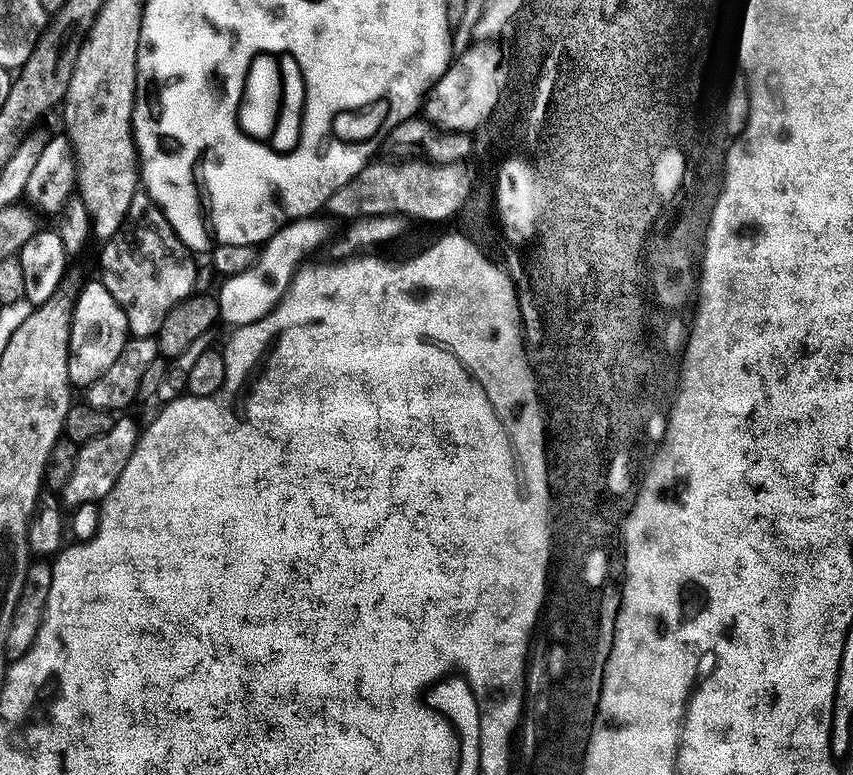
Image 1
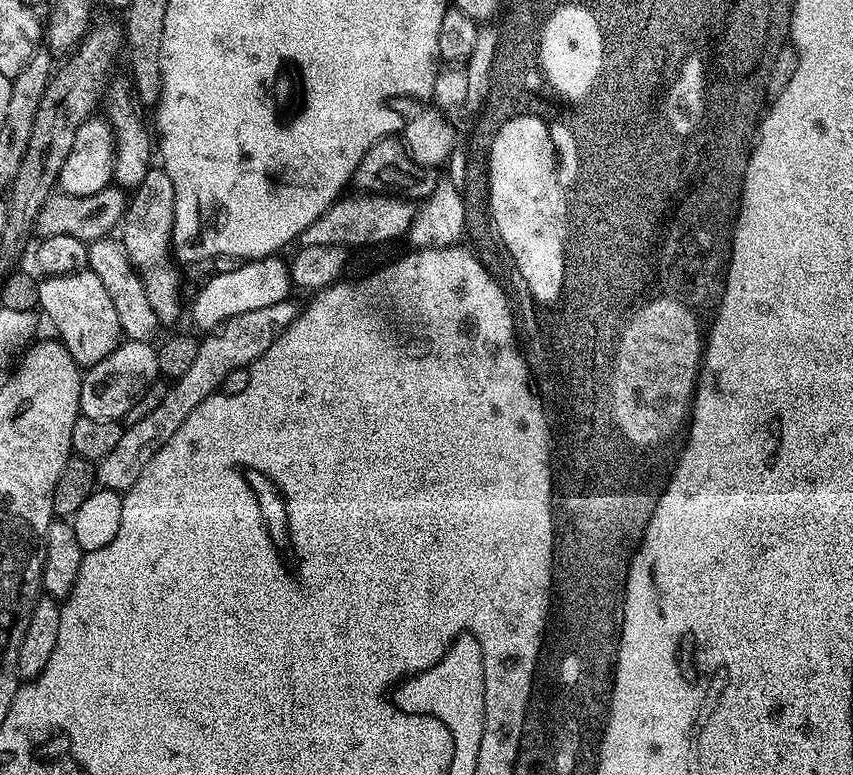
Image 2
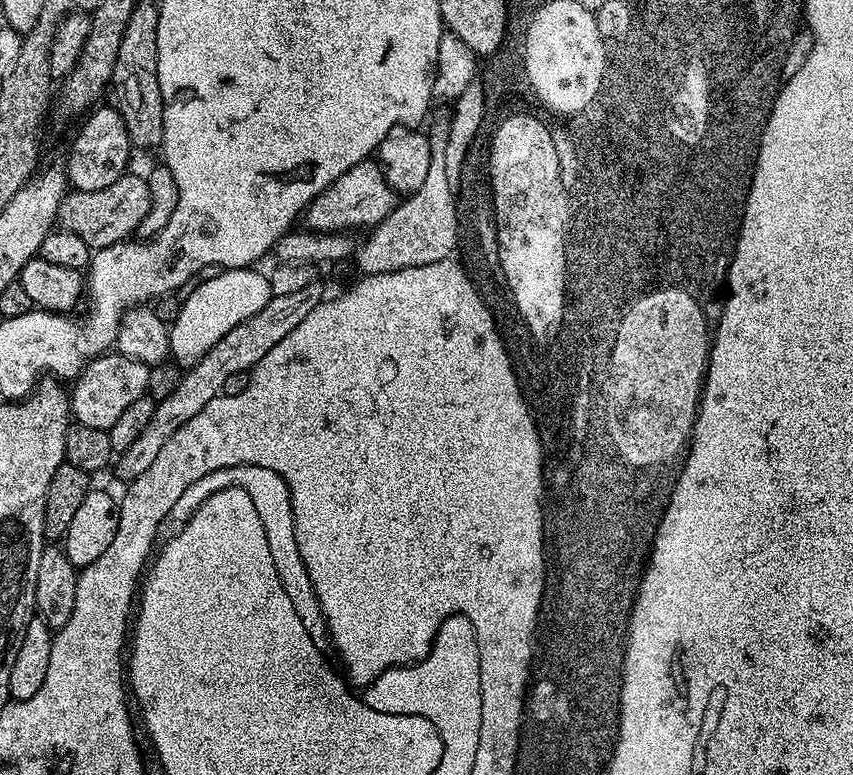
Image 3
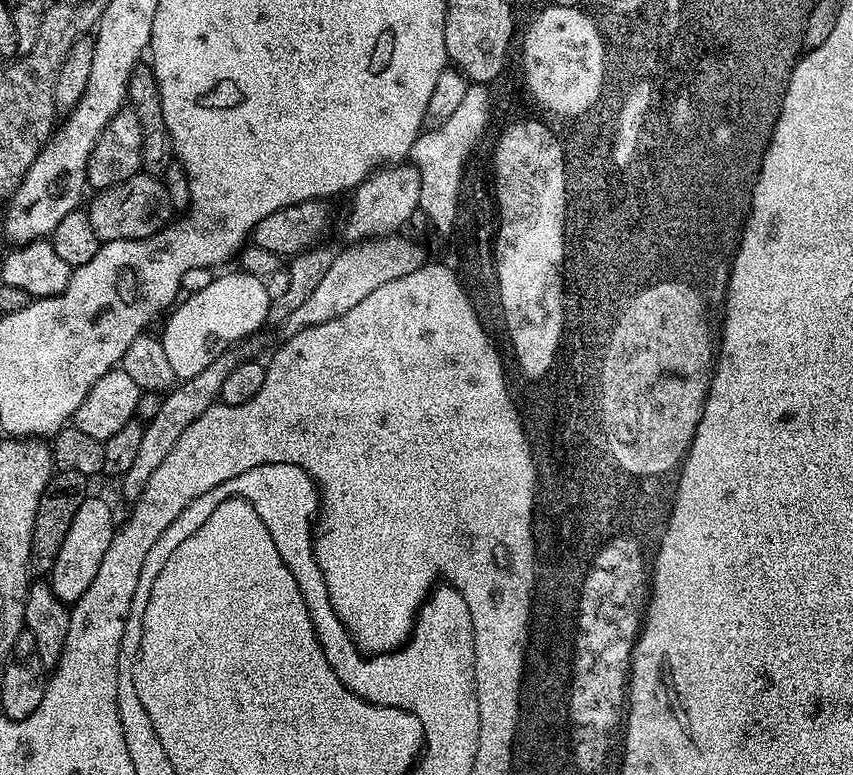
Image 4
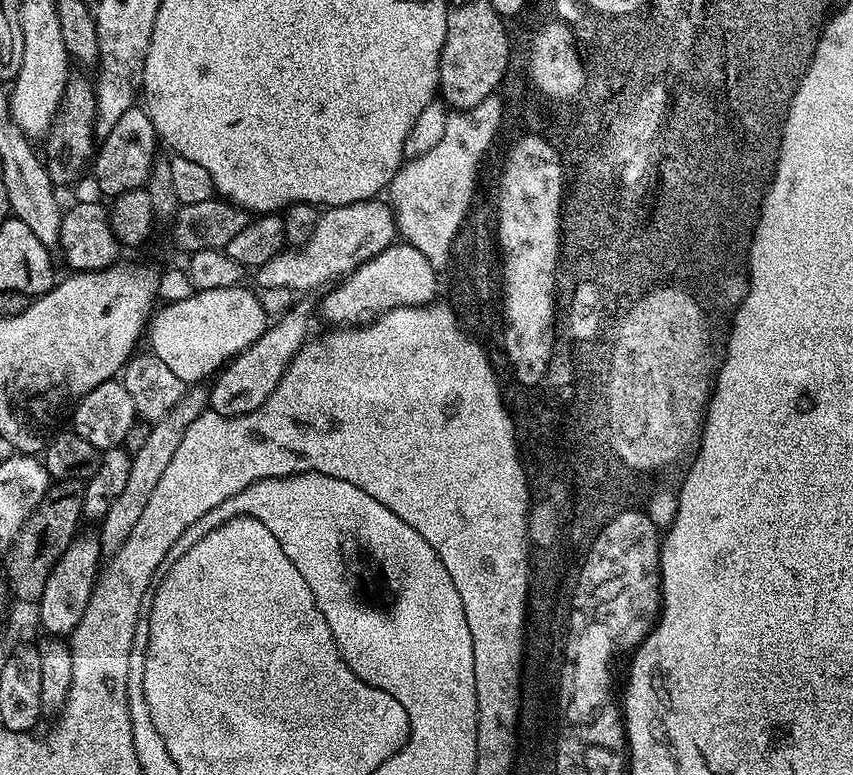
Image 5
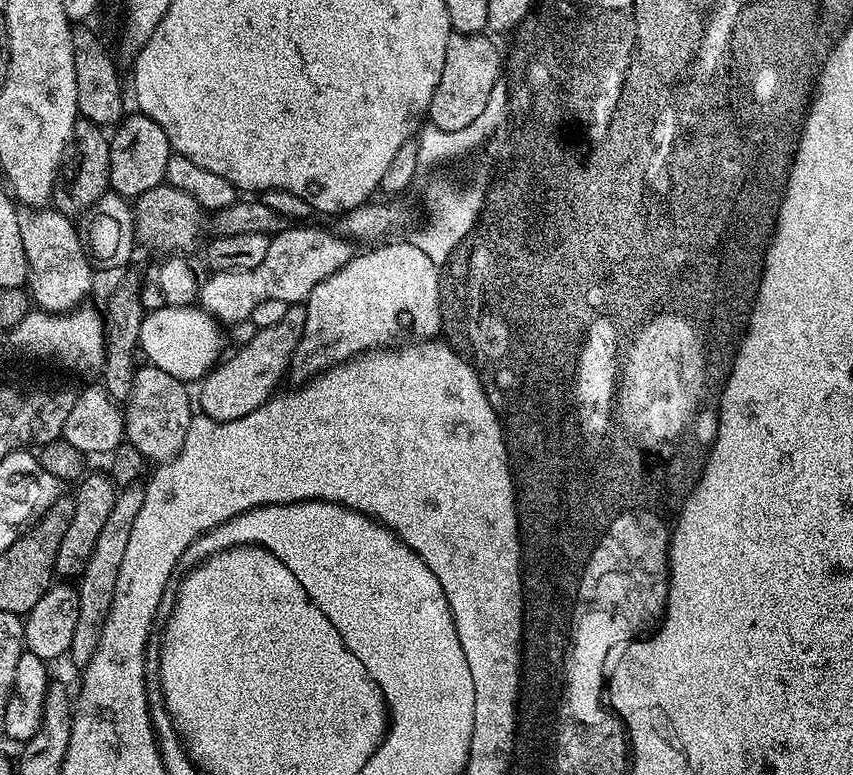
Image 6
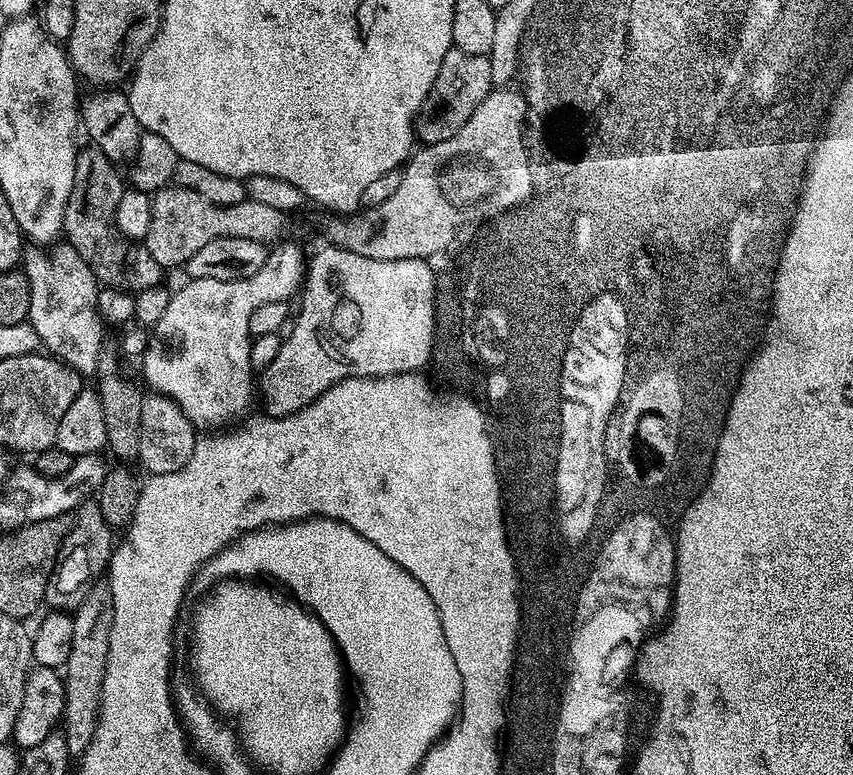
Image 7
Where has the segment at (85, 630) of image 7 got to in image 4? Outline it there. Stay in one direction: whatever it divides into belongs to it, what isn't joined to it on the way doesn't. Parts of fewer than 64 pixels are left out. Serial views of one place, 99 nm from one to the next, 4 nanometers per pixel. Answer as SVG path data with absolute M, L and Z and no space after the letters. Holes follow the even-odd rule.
M255 336L229 345L229 348L220 352L214 362L206 366L206 369L202 370L201 373L196 374L192 379L181 381L163 397L158 414L144 424L142 442L138 445L138 454L134 458L134 466L130 466L130 470L126 470L119 481L119 484L121 483L120 488L124 491L124 496L128 499L128 502L135 502L139 498L146 482L150 480L150 474L154 474L154 470L162 464L166 454L170 454L170 450L174 450L174 442L178 442L178 438L182 438L186 426L190 426L190 422L202 418L202 414L206 414L208 407L217 403L222 384L226 382L227 375L234 370L235 366L260 357L265 344L262 336Z

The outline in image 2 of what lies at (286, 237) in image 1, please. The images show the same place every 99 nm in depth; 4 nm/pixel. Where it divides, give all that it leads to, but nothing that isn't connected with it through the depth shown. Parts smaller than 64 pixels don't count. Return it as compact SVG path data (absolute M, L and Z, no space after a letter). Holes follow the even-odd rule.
M279 255L263 256L261 260L237 263L234 270L216 272L200 288L192 304L192 320L203 330L211 330L234 314L246 314L246 310L262 310L262 306L274 306L289 299L288 288L293 287L289 265L280 261Z

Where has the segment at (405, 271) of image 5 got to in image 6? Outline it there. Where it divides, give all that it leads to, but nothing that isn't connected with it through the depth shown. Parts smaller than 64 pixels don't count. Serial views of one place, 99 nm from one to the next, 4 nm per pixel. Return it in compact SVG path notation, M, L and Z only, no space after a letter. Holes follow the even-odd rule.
M401 240L389 242L377 245L376 250L355 255L311 291L304 304L306 326L289 368L288 376L293 383L304 383L336 363L350 360L355 350L388 340L396 330L396 312L400 310L412 314L418 332L430 334L436 328L437 266L417 246Z

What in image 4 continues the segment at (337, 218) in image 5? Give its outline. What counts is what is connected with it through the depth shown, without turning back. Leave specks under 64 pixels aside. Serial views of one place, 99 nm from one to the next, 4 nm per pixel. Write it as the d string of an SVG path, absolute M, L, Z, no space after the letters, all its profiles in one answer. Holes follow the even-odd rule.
M408 162L381 166L351 193L352 205L344 220L345 241L374 240L399 233L404 223L419 209L419 175Z

